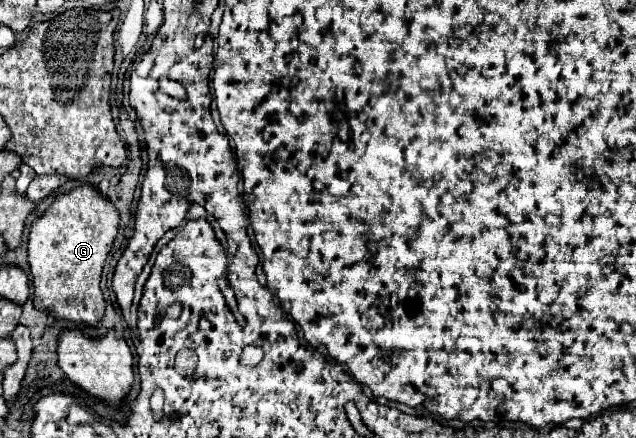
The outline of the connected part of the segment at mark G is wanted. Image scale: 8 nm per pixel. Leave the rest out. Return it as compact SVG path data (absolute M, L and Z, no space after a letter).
M84 183L66 193L58 193L52 205L30 225L28 263L34 285L34 305L52 311L60 319L98 325L104 317L104 297L100 277L118 233L120 215L114 203L96 185Z

